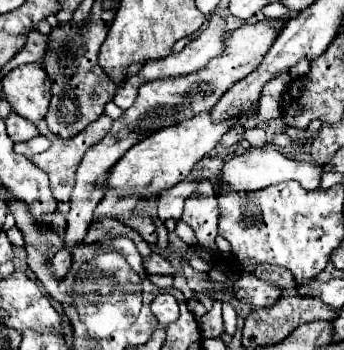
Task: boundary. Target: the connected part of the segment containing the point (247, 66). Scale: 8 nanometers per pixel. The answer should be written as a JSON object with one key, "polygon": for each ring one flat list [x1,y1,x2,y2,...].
{"polygon":[[282,16,278,20,262,20,256,24,242,24,240,28,232,30,226,38,224,38,224,50,222,54,214,56,204,68,186,74,186,76,176,76,176,78,162,78,162,80,152,80,140,86,138,98,132,104,132,108,128,108,118,120,114,120,112,130,106,134,106,138,102,142,98,142,96,146,92,146,86,154,84,160,76,172,76,186,72,192,72,200,70,200,70,212,68,212,68,228,66,228,66,236,64,236,64,248,52,258,52,268,54,268,54,276,58,280,64,278,64,274,68,272,70,264,72,264,72,250,82,242,82,238,88,232,88,226,92,222,92,214,96,204,102,200,104,190,94,188,94,182,106,174,136,142,142,142,144,138,152,136,156,130,180,124,186,118,192,118,196,114,204,114,206,110,212,110,212,106,222,98,222,94,236,82,240,82,242,78,246,78,250,72,254,72,262,58,268,54,272,42,278,38,280,30,286,26,286,22,290,20,290,16]]}

